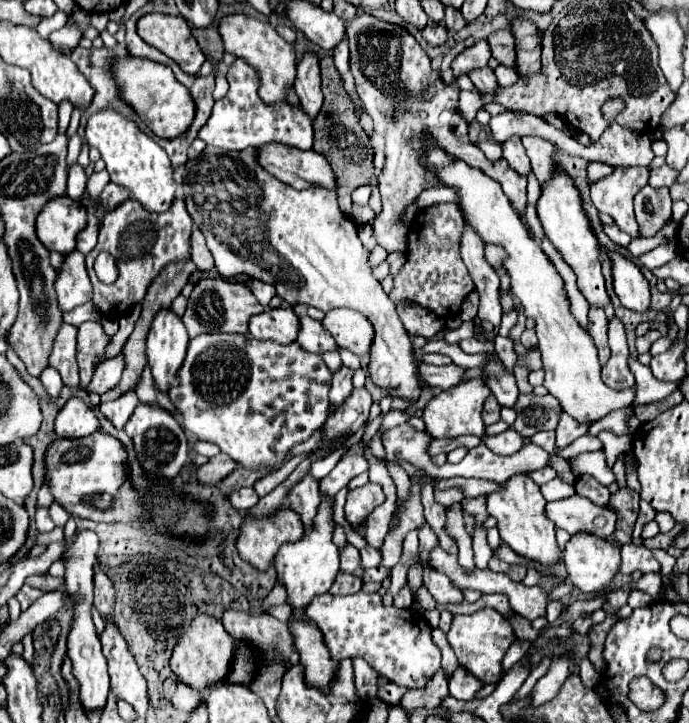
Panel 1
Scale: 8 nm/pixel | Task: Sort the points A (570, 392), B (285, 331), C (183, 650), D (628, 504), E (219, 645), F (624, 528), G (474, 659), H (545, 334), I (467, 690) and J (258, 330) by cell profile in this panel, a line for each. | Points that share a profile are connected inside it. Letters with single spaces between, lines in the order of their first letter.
A H
B J
C E
D F
G
I

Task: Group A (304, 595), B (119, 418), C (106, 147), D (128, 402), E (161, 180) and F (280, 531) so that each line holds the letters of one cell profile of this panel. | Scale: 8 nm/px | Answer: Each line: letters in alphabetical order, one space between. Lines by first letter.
A
B D
C E
F

